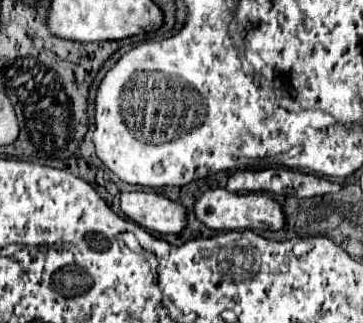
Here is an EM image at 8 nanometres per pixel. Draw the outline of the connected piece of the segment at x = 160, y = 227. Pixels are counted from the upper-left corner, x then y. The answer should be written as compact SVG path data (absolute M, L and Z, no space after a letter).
M122 193L120 195L122 213L154 233L180 233L186 225L186 213L180 203L174 203L156 193Z

